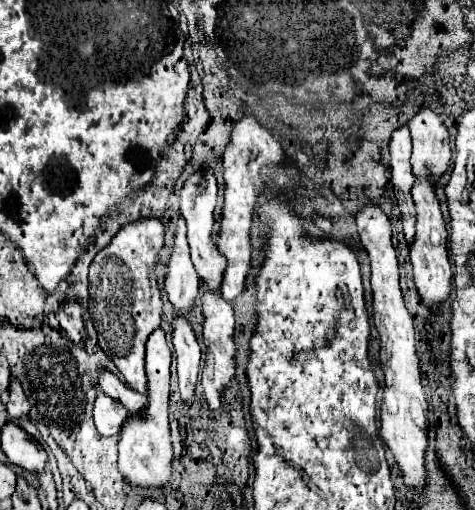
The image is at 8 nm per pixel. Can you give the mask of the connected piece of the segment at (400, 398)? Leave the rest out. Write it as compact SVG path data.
M367 203L357 215L357 229L359 229L361 245L365 247L371 261L373 323L381 339L381 369L385 373L385 385L387 385L383 403L381 403L379 437L391 449L403 473L403 483L409 489L423 493L427 485L425 451L429 447L429 403L421 383L413 317L409 315L403 303L403 293L399 287L399 267L397 267L397 255L391 243L391 223L377 205Z

